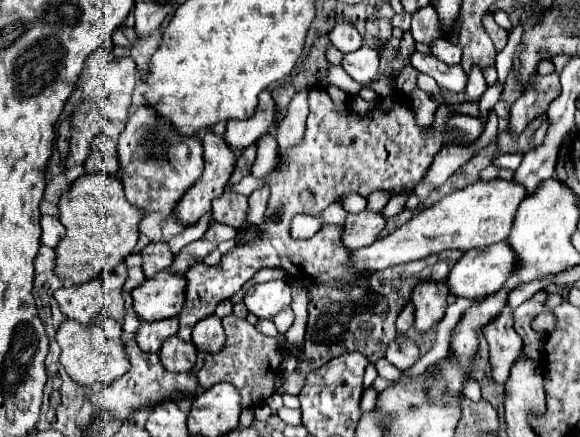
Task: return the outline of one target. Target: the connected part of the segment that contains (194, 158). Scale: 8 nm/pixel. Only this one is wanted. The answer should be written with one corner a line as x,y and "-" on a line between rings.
141,105
127,121
125,131
117,141
117,159
121,167
121,183
125,197
143,213
161,213
171,217
175,205
185,191
203,173
203,145
195,139
181,139
167,119
153,115
147,105

